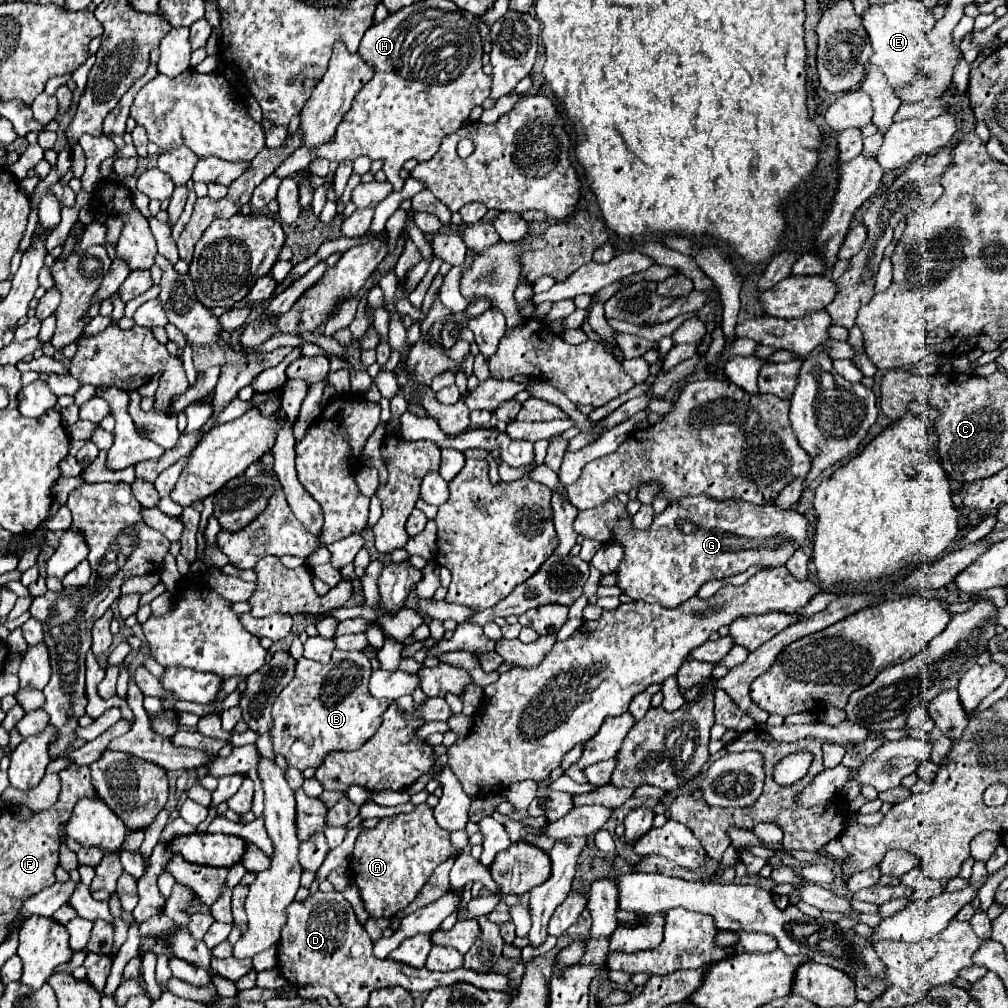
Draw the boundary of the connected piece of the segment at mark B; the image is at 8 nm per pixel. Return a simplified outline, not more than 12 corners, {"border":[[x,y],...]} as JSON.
{"border":[[364,652],[296,662],[272,706],[288,766],[356,750],[388,700],[368,690]]}

